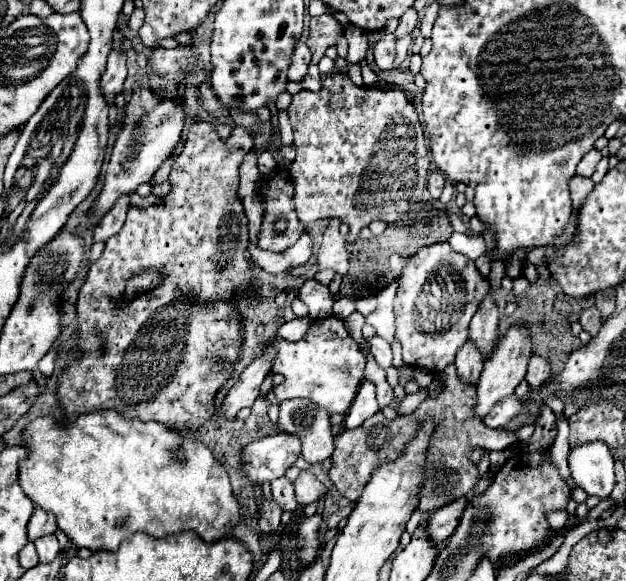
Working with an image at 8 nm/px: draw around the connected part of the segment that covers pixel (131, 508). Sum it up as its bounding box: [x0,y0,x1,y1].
[19,410,241,552]

